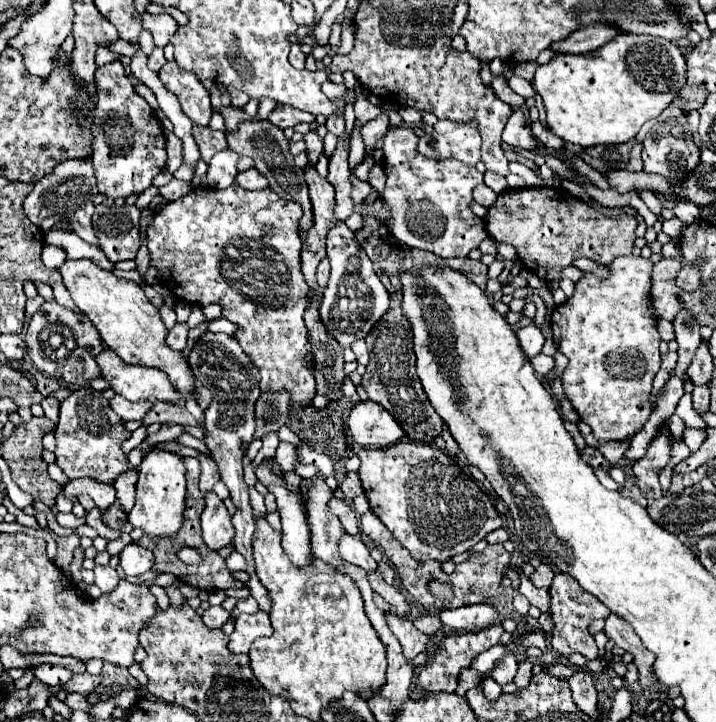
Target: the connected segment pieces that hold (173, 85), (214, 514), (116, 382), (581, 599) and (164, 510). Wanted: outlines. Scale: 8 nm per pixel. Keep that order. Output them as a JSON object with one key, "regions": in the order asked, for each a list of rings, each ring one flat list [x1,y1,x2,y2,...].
{"regions":[[[176,61,166,63,158,71,160,81,166,85,168,91,172,91,180,105,182,111,198,125,208,125,212,117,212,105,210,105,210,93,204,89,204,85,194,77,194,73,188,73,178,67]],[[208,491,204,499,206,499,206,509,202,513,202,539,210,549,218,551,222,547,232,545,234,527,226,505,214,491]],[[104,349,96,357,96,363,100,365,102,377,110,383,110,387,128,401,158,399,176,403,178,399,182,399,182,395,170,385,166,373,158,369,128,365,110,349]],[[558,573,550,585,550,617,554,621,550,643,560,655,572,655,580,653,584,657,598,657,598,647,594,643,594,635,590,635,588,625,594,619,606,619,610,613,608,607,604,607,594,595,586,593,578,581,574,581,566,573]],[[150,445,150,451,142,459,140,475,136,483,136,505,128,513,128,521,132,527,144,529,152,537,170,537,182,527,184,513,184,495,186,495,186,479,184,479,184,463,182,455,172,453,168,449,160,449,158,445]]]}

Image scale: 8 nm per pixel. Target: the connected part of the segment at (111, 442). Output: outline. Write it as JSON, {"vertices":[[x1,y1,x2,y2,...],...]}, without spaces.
{"vertices":[[80,387,72,391,68,399,60,405,60,419,56,427,56,465,66,473,68,479,90,477,98,483,114,485,116,477,137,469,130,466,122,445,130,439,130,431,124,427,124,421,112,411,108,399,92,387]]}

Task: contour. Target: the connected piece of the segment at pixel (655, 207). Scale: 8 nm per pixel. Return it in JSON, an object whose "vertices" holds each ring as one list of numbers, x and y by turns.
{"vertices":[[640,191,640,197,642,197,642,201,648,205,648,209,654,213,654,215,662,215,662,209,664,209,664,205,662,205,662,201,654,195,654,193,650,193,650,191]]}

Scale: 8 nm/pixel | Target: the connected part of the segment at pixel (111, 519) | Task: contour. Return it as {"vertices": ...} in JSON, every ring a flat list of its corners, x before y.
{"vertices":[[114,503,102,517,102,521,110,527,110,529,120,529,126,523,126,513,122,511,122,507,118,503]]}

